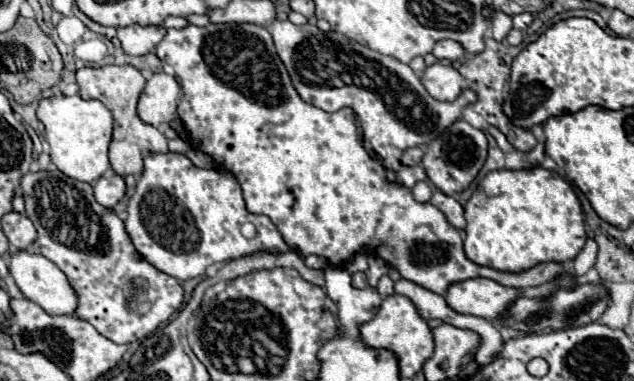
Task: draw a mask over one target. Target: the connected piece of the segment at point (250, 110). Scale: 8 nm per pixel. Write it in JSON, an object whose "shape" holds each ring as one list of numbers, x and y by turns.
{"shape":[[207,24,203,28,185,26,181,30,169,28,155,54,163,64,173,66,181,80,183,96,177,112,187,128,191,146,209,154,217,168,233,172,243,190,247,210,269,216,281,232,285,244,303,256,325,256,333,266,345,266,359,248,367,248,399,270,405,280,421,284,437,294,445,294,447,286,453,282,477,276,525,290,569,272,569,268,559,262,543,262,519,274,499,272,471,262,463,252,459,230,447,222,439,208,429,202,417,202,409,188,401,184,395,186,385,178,385,168,363,148,361,124,353,110,343,108,341,112,329,114,313,104,305,104,297,96,267,28,257,24]]}

